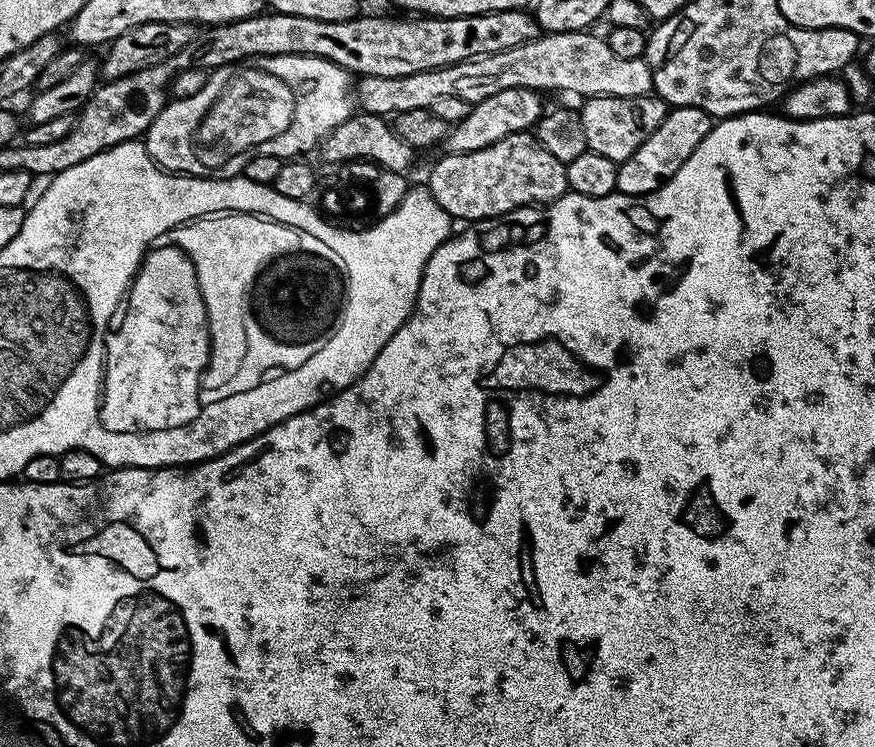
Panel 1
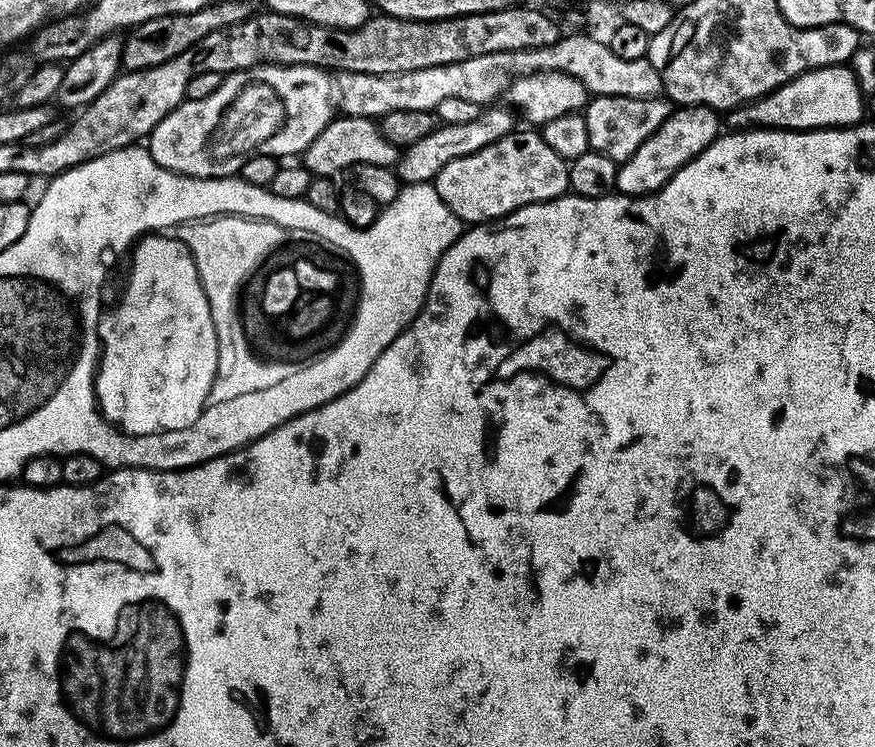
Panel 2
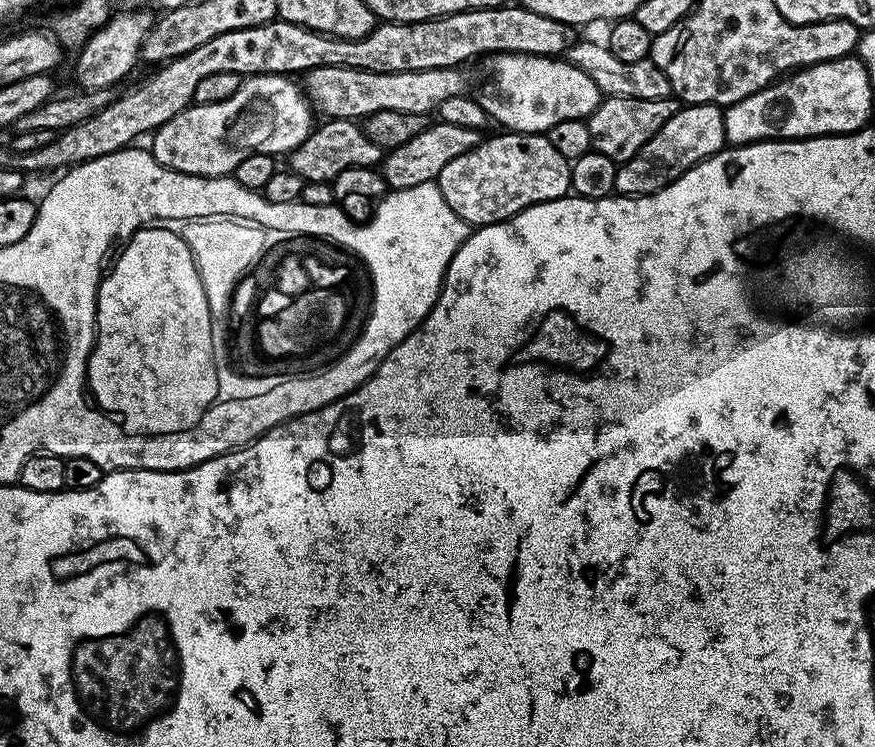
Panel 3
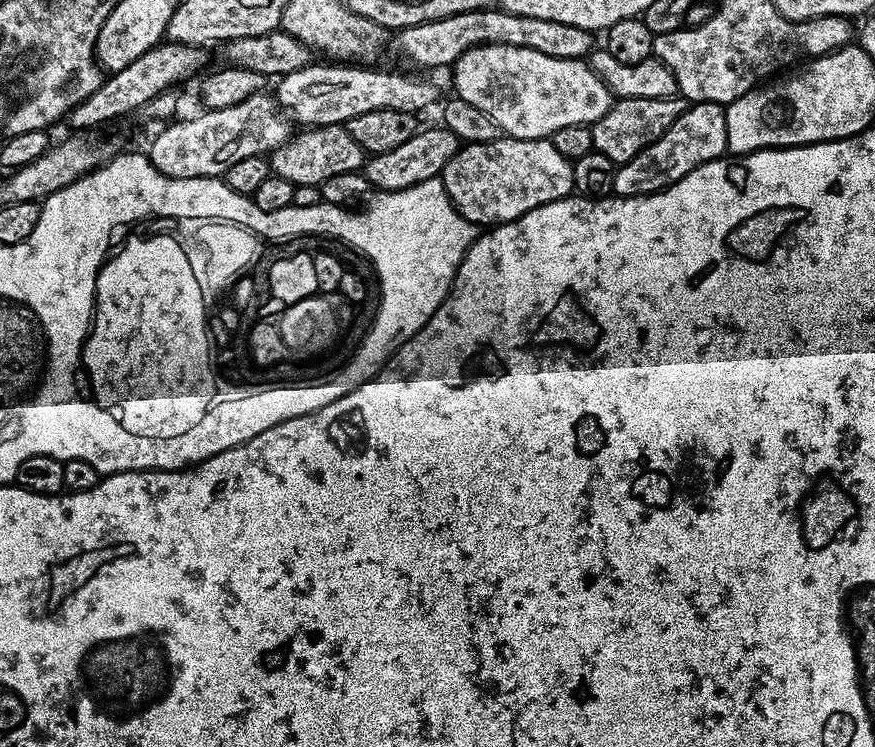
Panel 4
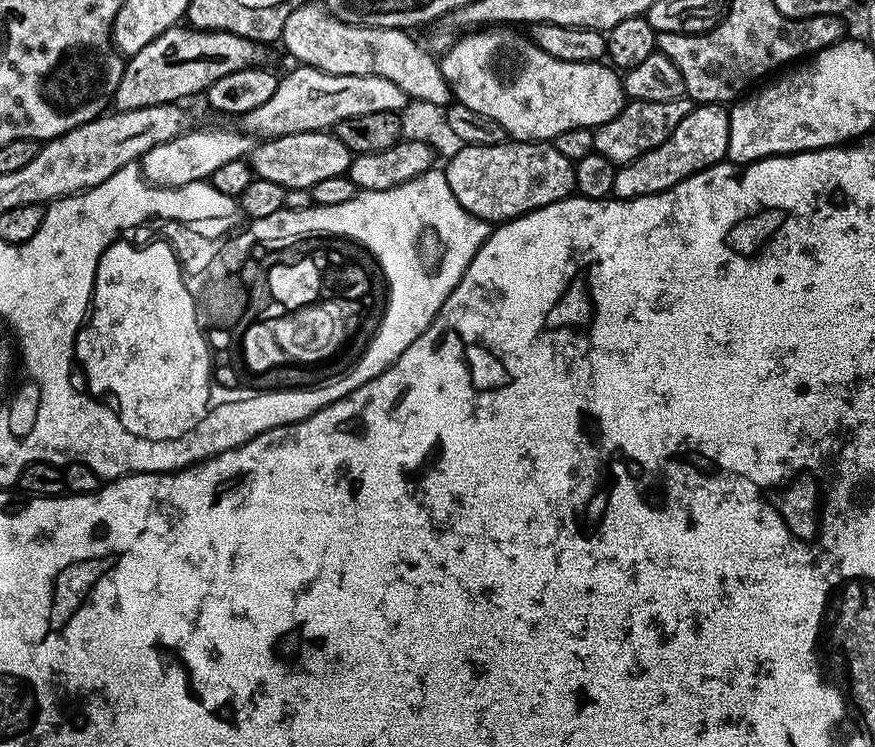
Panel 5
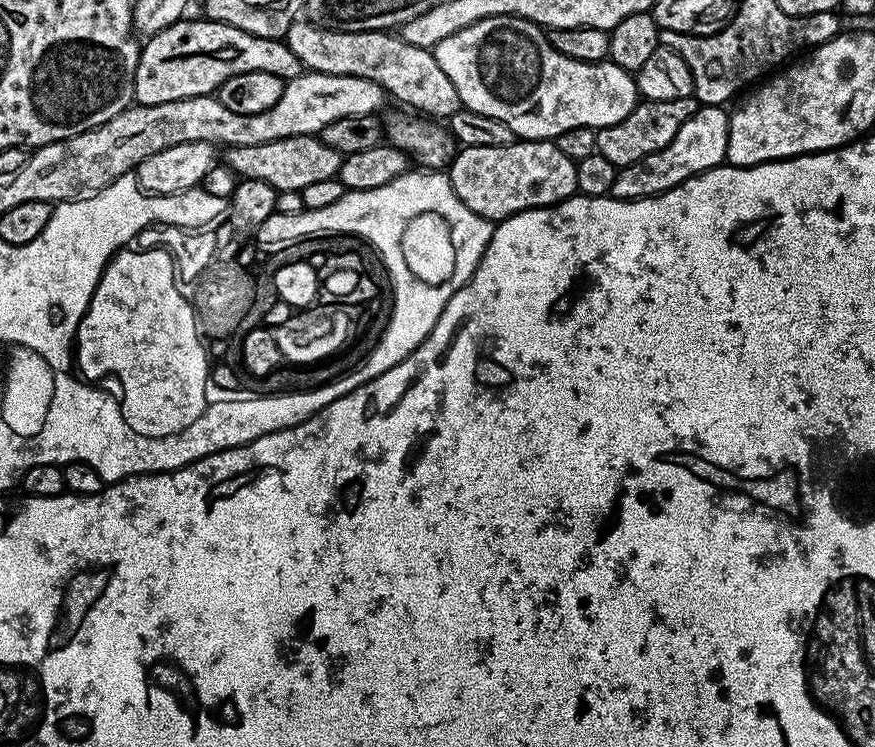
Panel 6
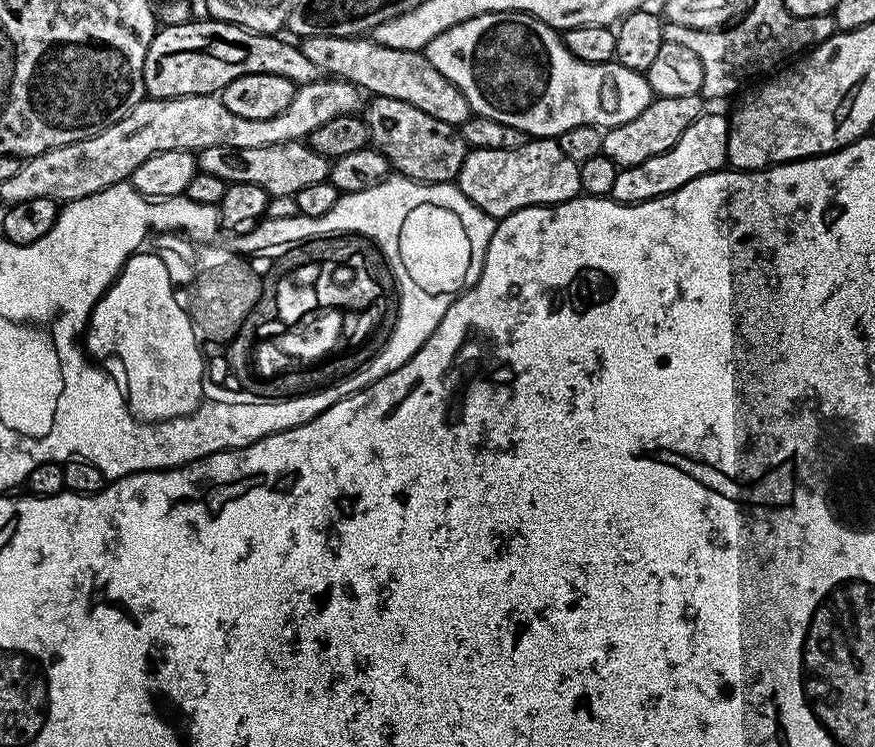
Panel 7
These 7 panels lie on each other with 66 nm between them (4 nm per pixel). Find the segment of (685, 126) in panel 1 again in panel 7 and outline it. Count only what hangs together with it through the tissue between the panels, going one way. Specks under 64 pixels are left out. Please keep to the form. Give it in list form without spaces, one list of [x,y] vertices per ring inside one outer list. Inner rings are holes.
[[[705,111],[694,122],[690,122],[690,126],[686,126],[682,138],[678,138],[670,150],[654,158],[646,158],[646,162],[638,162],[638,166],[620,168],[618,178],[614,178],[611,199],[617,200],[619,204],[641,204],[670,194],[686,186],[686,182],[694,182],[694,178],[721,171],[728,164],[729,123],[727,115]]]

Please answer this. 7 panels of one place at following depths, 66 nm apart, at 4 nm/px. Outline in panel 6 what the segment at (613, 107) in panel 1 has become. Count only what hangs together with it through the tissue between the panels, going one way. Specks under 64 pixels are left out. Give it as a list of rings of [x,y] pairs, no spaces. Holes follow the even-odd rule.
[[[695,95],[686,98],[674,98],[673,100],[646,100],[641,99],[622,118],[622,122],[614,122],[614,126],[596,129],[596,152],[602,154],[602,158],[614,162],[617,170],[630,166],[646,154],[654,154],[654,150],[662,150],[662,146],[670,146],[674,134],[682,130],[682,125],[696,112],[698,101]]]

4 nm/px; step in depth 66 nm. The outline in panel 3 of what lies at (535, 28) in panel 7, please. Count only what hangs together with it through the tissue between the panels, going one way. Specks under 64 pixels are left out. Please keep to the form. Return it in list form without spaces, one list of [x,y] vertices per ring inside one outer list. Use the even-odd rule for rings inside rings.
[[[502,52],[491,57],[490,64],[492,77],[481,86],[478,99],[488,117],[509,132],[547,134],[558,122],[587,120],[602,99],[594,78],[564,58]]]

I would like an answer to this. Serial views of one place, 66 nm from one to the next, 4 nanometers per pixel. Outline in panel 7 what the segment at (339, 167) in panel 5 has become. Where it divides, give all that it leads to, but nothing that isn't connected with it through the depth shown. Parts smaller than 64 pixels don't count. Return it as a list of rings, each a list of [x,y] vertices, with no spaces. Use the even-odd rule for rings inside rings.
[[[287,140],[274,146],[210,146],[203,149],[198,156],[199,171],[214,174],[225,182],[262,186],[262,190],[266,190],[272,198],[295,197],[298,190],[326,180],[329,167],[327,158],[309,148],[307,143],[298,140]]]

